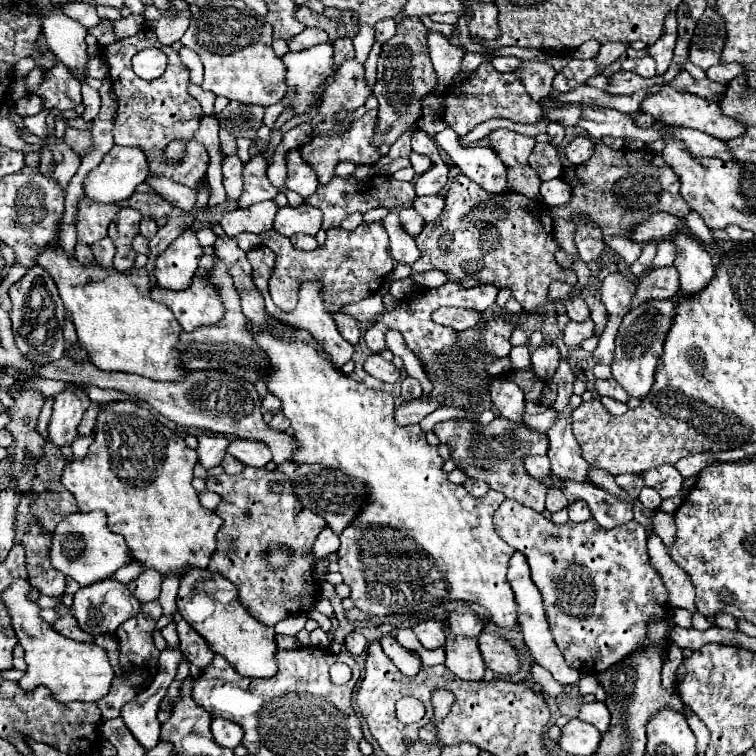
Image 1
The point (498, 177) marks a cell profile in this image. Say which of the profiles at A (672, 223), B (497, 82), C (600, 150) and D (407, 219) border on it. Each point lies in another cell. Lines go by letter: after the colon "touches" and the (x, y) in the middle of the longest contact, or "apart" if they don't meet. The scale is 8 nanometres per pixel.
A: apart
B: touches (453, 130)
C: apart
D: apart

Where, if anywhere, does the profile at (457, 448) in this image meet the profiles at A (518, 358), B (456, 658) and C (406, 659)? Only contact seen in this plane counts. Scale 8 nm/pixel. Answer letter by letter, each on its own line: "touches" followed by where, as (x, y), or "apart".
A: apart
B: apart
C: apart

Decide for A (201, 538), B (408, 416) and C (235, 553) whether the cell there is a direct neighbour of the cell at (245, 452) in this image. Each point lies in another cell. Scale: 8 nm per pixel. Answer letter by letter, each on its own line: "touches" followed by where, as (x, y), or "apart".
A: apart
B: apart
C: touches (254, 467)

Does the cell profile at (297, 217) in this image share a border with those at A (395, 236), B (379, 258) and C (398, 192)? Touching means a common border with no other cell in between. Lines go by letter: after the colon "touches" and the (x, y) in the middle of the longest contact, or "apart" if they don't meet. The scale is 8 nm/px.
A: apart
B: touches (280, 234)
C: touches (317, 208)

